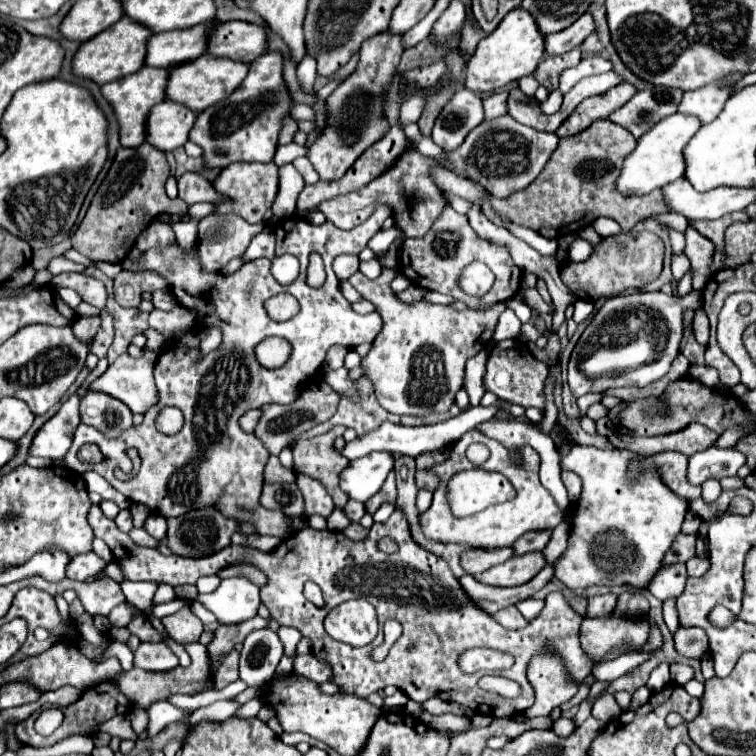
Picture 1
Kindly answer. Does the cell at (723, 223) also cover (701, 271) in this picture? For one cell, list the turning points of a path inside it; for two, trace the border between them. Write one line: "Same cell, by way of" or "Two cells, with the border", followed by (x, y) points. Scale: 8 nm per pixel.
Two cells, with the border (690, 225), (695, 230), (698, 230), (699, 234), (716, 243), (716, 255), (712, 263), (713, 271)

